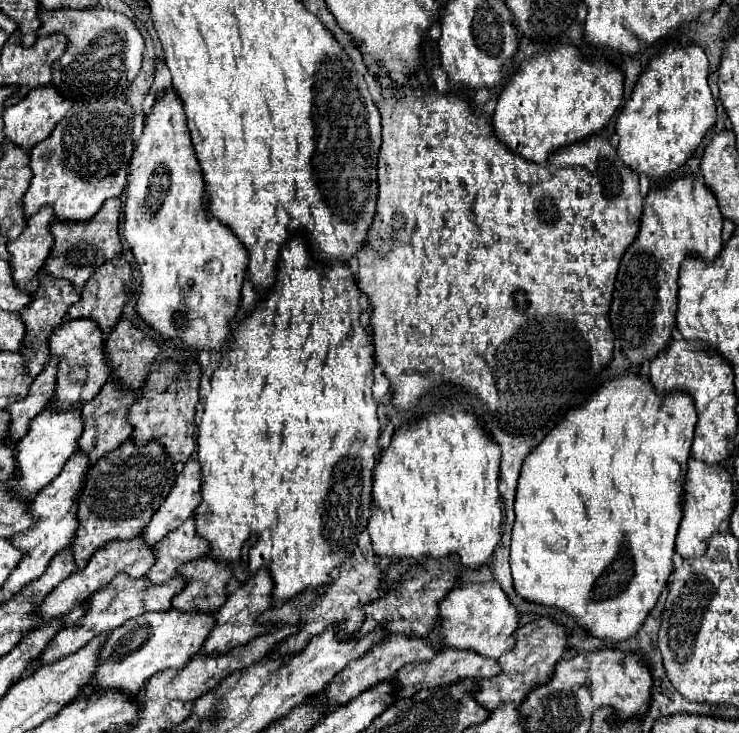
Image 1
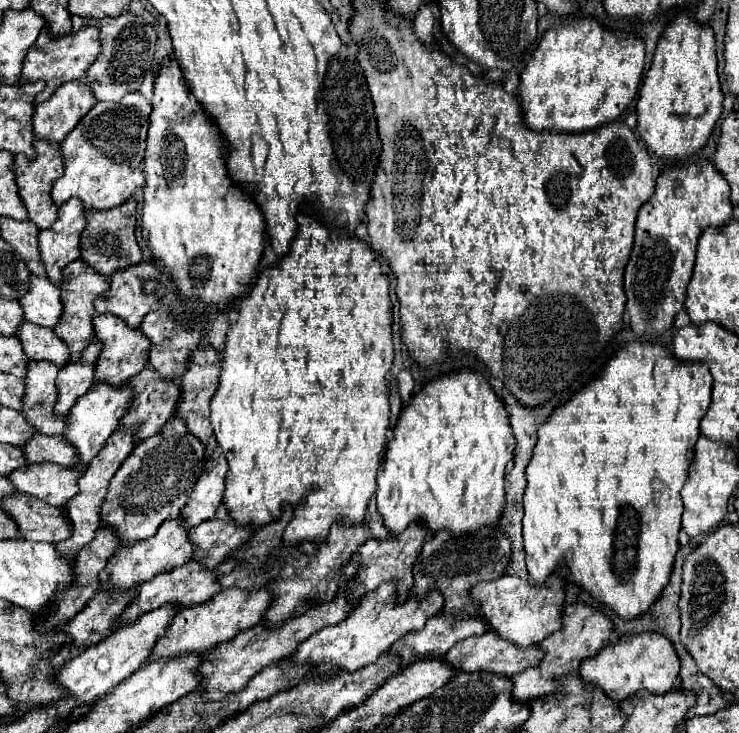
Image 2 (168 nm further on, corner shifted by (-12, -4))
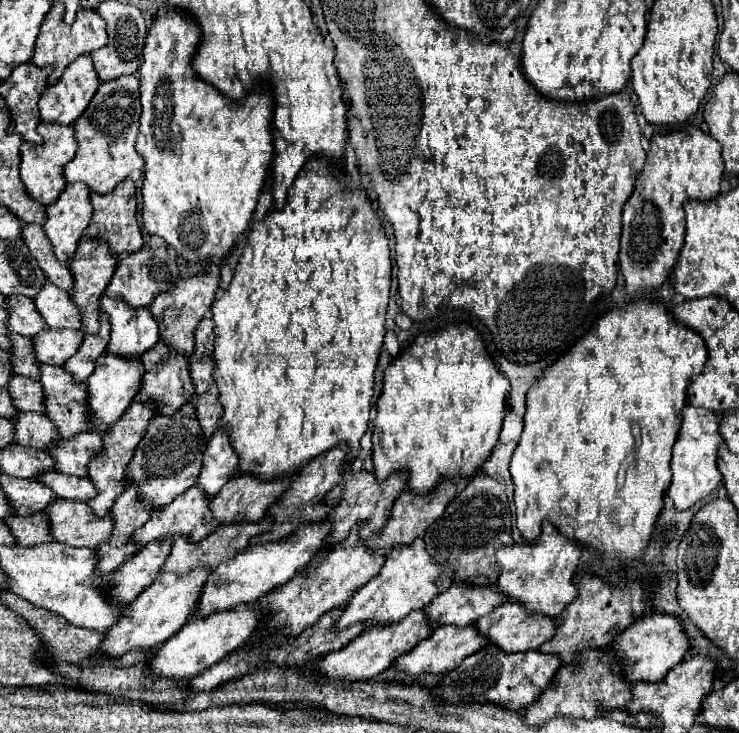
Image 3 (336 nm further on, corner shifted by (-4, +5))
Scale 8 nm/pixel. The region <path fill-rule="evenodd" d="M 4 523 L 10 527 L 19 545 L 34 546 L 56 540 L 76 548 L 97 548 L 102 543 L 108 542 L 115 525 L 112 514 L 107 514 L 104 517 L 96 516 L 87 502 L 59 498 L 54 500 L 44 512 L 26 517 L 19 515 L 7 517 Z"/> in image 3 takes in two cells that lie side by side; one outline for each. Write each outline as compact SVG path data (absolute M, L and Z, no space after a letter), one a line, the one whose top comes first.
M57 498L44 514L50 520L51 536L76 548L97 548L108 542L115 525L112 514L96 516L87 502Z
M44 512L26 517L7 517L4 523L10 527L19 545L34 546L55 540L50 533L50 520Z

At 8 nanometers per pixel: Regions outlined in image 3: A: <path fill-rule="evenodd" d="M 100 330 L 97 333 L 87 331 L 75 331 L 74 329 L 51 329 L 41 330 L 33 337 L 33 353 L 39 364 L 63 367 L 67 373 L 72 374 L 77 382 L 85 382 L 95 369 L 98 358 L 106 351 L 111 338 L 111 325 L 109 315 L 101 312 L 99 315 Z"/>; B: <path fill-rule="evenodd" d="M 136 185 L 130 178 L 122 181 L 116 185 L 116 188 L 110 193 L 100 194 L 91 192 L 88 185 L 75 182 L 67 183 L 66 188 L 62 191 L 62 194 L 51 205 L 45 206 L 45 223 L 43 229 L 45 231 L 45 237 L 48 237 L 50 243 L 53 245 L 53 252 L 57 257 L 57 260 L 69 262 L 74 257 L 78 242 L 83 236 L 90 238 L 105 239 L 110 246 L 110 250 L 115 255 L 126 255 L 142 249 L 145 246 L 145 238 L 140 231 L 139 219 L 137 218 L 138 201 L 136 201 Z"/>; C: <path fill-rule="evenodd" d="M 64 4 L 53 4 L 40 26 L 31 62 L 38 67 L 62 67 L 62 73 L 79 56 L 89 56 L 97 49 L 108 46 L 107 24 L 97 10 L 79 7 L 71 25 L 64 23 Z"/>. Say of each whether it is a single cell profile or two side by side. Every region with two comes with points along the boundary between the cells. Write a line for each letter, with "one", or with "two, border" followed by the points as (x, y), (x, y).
A: two, border (85, 331), (79, 346), (63, 366)
B: two, border (91, 192), (89, 197), (92, 214), (84, 231), (85, 235)
C: one

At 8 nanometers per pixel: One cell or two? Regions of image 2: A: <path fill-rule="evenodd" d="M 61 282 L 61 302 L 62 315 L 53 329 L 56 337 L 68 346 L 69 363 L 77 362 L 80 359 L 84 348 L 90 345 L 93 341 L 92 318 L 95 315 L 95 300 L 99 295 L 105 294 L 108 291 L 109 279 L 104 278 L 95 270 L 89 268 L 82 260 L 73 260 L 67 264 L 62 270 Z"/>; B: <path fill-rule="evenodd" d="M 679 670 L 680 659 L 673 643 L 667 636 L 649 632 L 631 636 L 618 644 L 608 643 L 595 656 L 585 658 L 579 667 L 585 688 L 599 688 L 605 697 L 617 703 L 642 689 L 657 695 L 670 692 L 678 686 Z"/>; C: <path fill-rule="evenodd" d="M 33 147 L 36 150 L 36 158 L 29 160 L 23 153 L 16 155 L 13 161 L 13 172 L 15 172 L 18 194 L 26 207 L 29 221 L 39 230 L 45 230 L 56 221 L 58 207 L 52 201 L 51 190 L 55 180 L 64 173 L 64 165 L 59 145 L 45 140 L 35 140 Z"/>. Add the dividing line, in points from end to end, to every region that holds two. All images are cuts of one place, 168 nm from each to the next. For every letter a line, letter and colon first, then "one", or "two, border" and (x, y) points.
A: one
B: one
C: one

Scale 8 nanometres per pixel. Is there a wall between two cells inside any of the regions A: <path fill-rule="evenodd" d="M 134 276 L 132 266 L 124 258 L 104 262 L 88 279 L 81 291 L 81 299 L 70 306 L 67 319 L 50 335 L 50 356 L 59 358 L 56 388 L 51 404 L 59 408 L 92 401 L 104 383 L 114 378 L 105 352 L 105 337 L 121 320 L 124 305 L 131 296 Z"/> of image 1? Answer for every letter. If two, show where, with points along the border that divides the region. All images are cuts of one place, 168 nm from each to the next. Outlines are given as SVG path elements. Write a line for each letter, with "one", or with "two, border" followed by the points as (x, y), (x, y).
A: two, border (67, 319), (89, 317), (95, 321), (105, 336)

